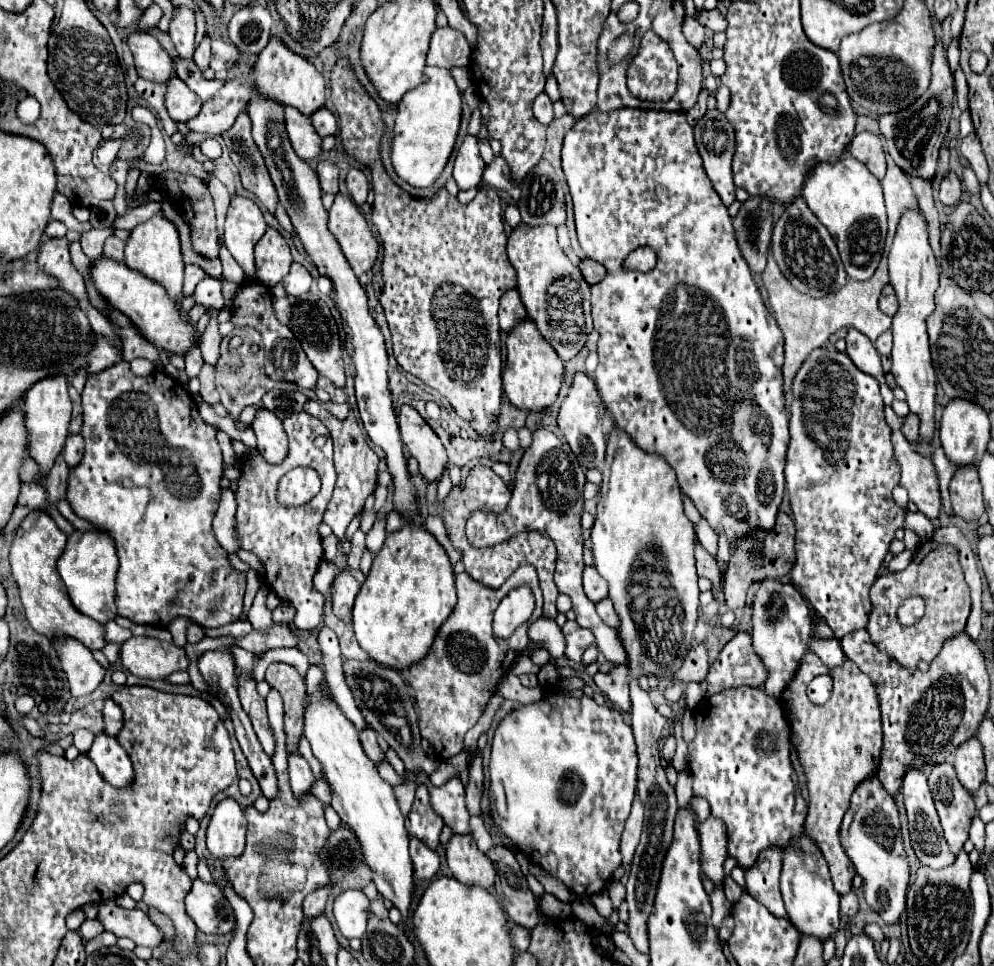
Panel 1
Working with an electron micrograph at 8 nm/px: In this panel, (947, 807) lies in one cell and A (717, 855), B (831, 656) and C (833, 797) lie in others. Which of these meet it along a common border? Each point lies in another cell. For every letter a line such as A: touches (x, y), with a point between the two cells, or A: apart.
A: apart
B: apart
C: apart

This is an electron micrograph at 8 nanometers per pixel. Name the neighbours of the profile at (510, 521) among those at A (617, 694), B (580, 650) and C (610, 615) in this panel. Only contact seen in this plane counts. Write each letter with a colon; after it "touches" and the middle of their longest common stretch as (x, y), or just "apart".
A: touches (621, 665)
B: touches (591, 632)
C: touches (602, 619)

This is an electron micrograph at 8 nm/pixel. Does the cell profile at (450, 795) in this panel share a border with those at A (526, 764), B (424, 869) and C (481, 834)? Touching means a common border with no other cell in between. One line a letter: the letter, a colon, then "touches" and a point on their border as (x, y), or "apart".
A: apart
B: apart
C: touches (468, 823)

